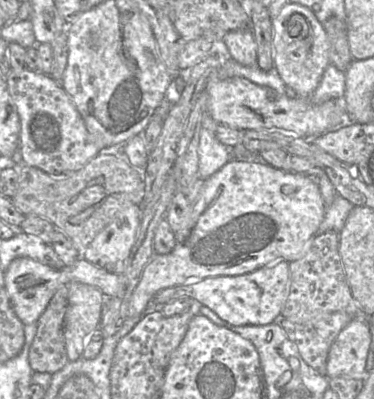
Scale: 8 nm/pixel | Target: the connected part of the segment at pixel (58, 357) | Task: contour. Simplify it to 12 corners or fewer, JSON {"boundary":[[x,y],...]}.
{"boundary":[[68,286],[36,323],[28,354],[33,372],[69,362],[64,339]]}

